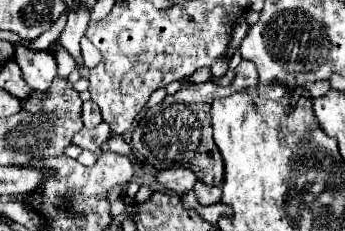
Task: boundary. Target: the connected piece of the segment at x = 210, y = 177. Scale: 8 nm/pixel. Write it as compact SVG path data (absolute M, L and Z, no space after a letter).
M244 59L240 63L228 87L215 87L211 81L189 83L187 87L181 87L181 91L177 91L175 95L167 95L155 107L143 111L133 131L133 147L139 155L145 157L145 163L149 163L155 169L171 169L177 165L193 169L193 173L197 173L197 177L203 179L207 185L219 185L223 181L223 159L213 141L209 109L215 97L225 97L247 85L257 83L255 65Z

